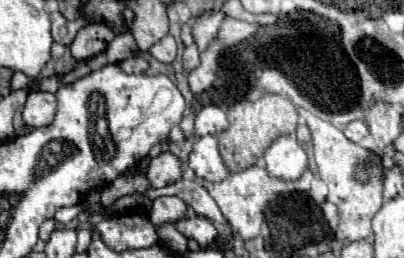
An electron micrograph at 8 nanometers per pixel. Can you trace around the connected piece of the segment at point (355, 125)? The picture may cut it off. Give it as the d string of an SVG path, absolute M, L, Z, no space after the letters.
M351 121L347 127L345 127L345 137L347 139L351 139L353 143L359 143L363 137L367 137L369 135L369 131L367 131L367 125L363 123L363 121Z

